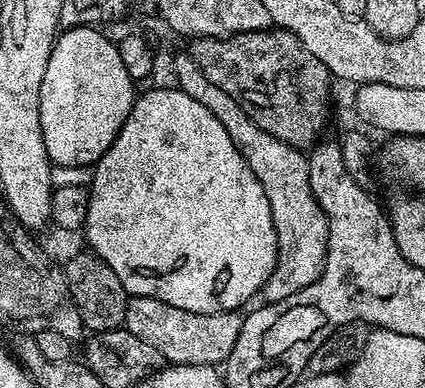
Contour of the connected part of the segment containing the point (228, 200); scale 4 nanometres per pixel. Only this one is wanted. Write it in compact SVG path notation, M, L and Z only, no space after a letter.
M152 88L135 97L132 109L114 142L102 154L102 158L96 161L92 168L92 182L88 194L90 198L90 210L86 214L86 222L82 229L82 236L88 239L87 247L118 274L118 282L122 282L125 292L129 297L145 296L146 298L158 298L158 302L166 302L166 306L178 306L178 310L190 310L194 314L214 314L215 312L234 312L243 309L243 304L251 296L259 293L261 286L270 278L276 261L276 227L274 218L270 214L270 198L262 190L262 182L254 178L254 170L242 158L242 154L234 146L230 134L222 127L222 122L202 106L202 102L194 102L190 94L186 94L180 88Z

